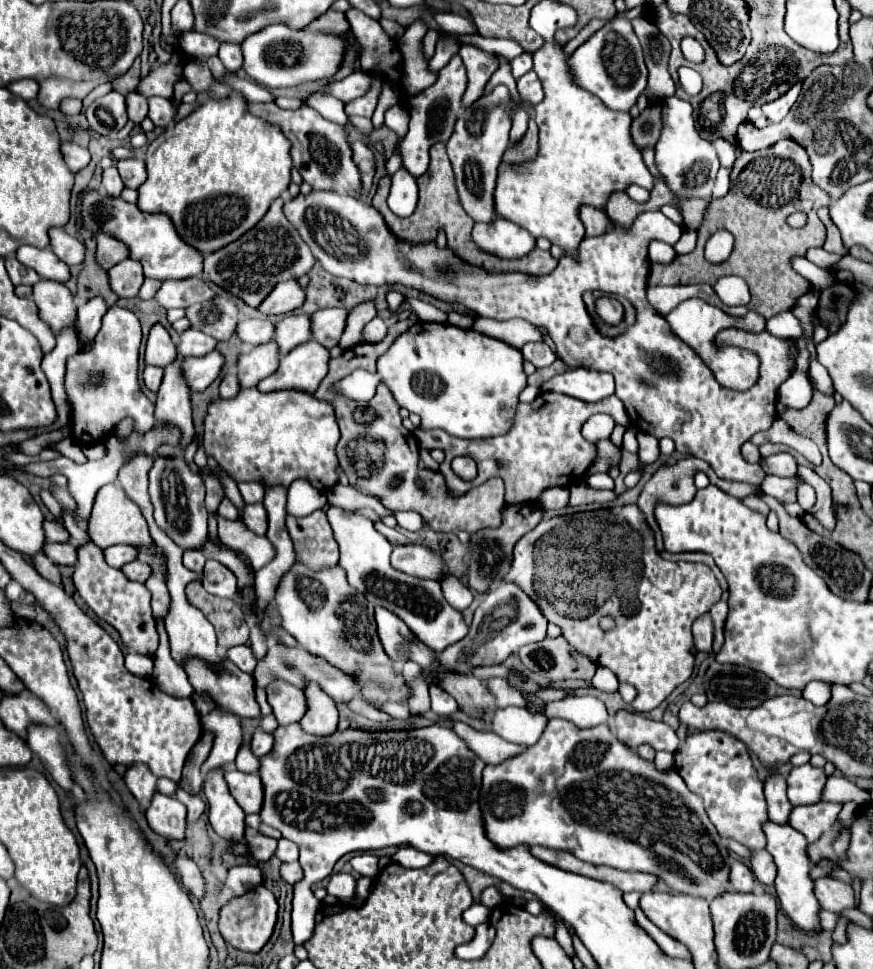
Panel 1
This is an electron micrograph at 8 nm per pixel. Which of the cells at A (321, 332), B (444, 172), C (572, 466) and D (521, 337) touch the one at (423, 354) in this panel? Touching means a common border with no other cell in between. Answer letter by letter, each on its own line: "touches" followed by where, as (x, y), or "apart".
A: apart
B: apart
C: touches (473, 438)
D: touches (496, 339)

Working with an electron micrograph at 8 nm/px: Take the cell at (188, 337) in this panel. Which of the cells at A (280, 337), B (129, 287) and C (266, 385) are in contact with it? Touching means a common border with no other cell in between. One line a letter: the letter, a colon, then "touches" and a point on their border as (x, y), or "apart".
A: apart
B: apart
C: apart

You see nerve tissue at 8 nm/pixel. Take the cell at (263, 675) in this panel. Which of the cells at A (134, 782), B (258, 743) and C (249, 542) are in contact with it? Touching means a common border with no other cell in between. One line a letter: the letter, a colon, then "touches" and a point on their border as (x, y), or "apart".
A: apart
B: apart
C: apart

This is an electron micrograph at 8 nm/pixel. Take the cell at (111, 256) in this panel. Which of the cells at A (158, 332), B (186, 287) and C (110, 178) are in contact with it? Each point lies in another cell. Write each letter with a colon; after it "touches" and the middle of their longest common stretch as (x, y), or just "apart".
A: apart
B: apart
C: apart

